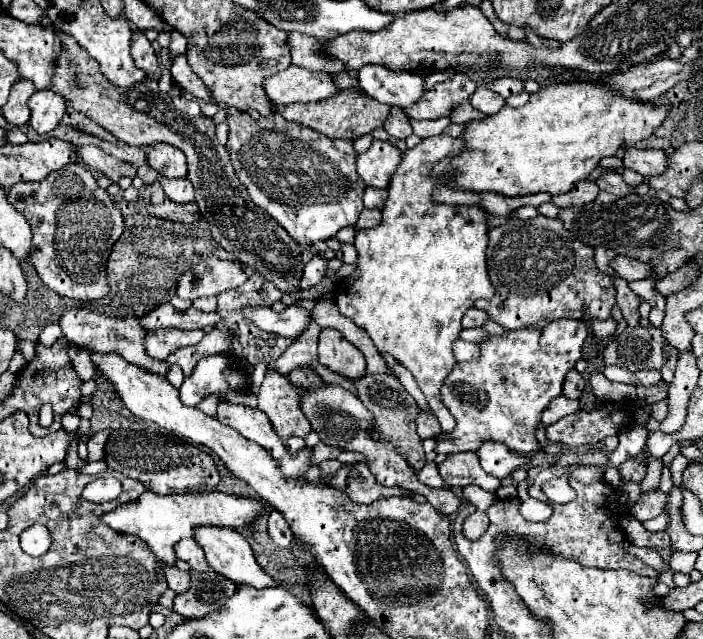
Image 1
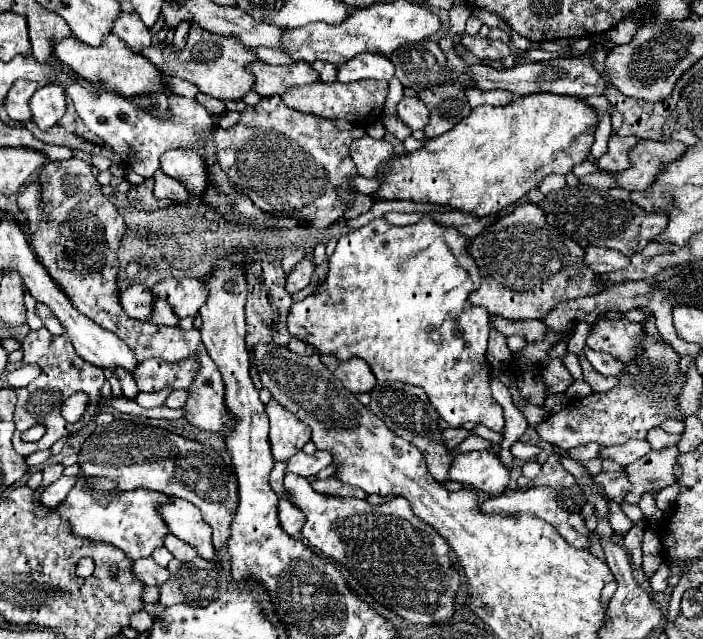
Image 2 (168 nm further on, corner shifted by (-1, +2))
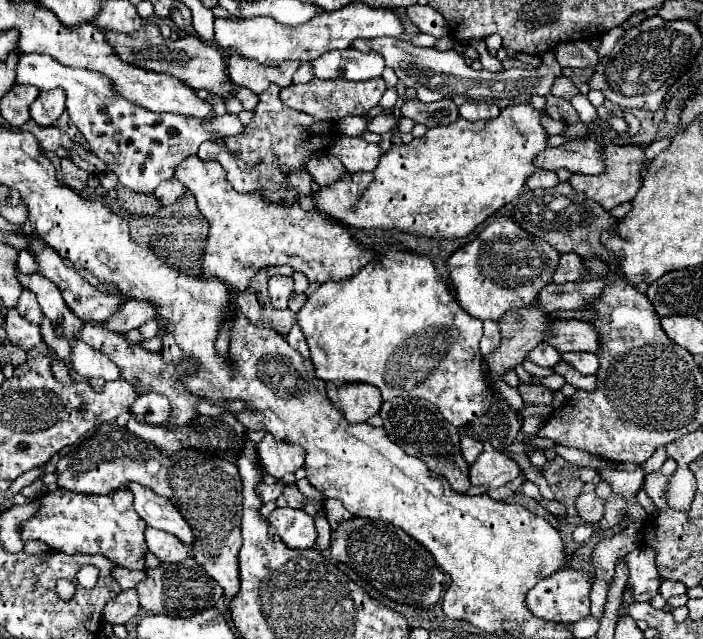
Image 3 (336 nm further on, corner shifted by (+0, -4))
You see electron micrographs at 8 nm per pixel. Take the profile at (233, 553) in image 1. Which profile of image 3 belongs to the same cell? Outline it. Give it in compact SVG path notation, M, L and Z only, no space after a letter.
M128 484L126 488L132 490L134 494L134 510L138 516L152 528L164 530L174 534L186 548L192 548L194 544L194 534L190 524L184 520L184 516L178 512L178 508L166 498L160 496L146 486L138 484Z

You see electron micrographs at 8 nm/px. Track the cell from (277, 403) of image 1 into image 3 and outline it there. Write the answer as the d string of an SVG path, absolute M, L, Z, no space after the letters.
M270 432L258 444L258 454L264 472L278 480L284 478L288 472L296 472L304 466L304 448L298 444L276 440Z

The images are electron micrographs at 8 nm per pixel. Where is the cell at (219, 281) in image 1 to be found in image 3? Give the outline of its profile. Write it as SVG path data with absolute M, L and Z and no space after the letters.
M132 298L132 300L124 302L120 312L114 314L112 320L108 320L104 326L108 326L110 330L116 330L116 332L128 332L132 328L142 326L144 322L148 322L152 318L156 318L156 306L152 306L152 302Z

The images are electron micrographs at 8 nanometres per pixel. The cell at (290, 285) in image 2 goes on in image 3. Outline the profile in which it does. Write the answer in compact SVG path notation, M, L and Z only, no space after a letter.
M272 276L268 280L268 292L272 306L288 308L288 300L294 294L294 282L290 276Z

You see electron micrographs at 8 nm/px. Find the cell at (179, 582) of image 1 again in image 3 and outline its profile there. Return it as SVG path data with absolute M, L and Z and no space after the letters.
M116 568L112 576L118 580L118 584L120 584L122 590L136 588L138 582L146 580L146 572L144 570L128 570L128 568Z

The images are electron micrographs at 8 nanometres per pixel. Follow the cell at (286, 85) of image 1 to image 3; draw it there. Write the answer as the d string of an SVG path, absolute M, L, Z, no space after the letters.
M242 56L228 58L228 76L236 86L246 86L254 94L262 94L270 84L278 84L286 88L292 84L292 76L298 70L298 62L282 62L280 66L264 66L256 60L248 60Z

